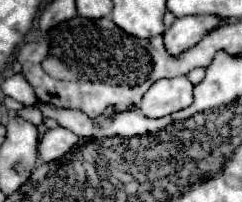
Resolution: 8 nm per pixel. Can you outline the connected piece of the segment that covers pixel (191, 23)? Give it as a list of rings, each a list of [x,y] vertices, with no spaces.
[[[184,16],[176,18],[174,24],[164,32],[164,46],[168,54],[178,56],[188,48],[196,46],[210,30],[222,20],[218,16]]]

